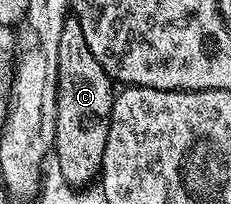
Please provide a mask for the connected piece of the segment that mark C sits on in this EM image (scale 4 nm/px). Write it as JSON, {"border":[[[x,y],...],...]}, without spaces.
{"border":[[[69,16],[62,24],[62,41],[58,44],[58,86],[56,88],[56,144],[54,162],[69,186],[87,188],[99,179],[106,136],[110,132],[113,79],[94,60],[82,24]]]}

